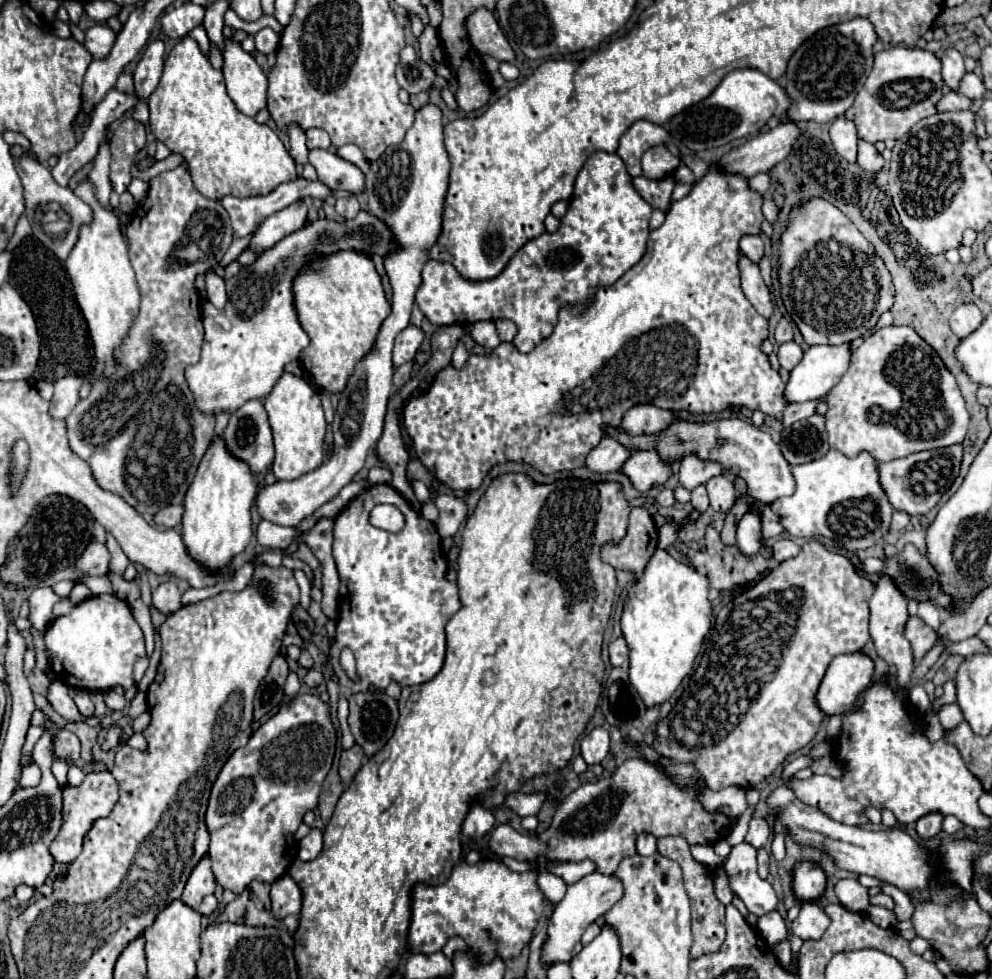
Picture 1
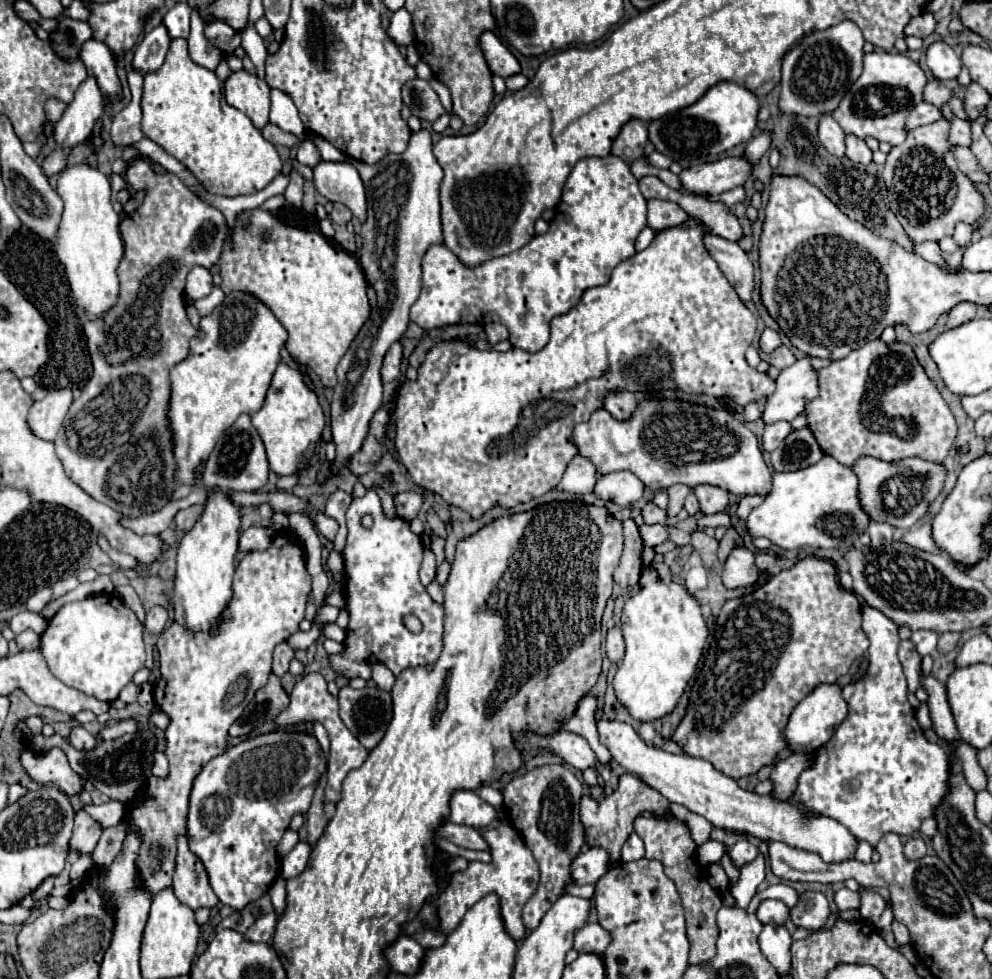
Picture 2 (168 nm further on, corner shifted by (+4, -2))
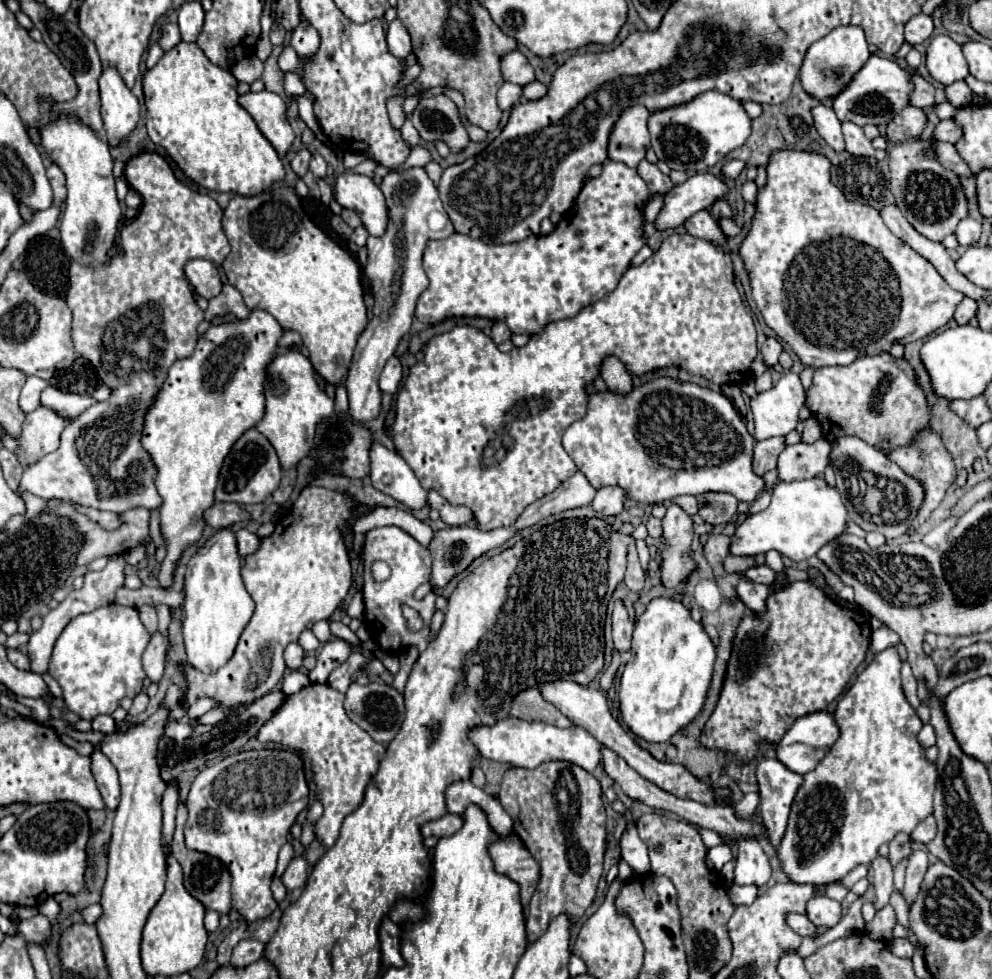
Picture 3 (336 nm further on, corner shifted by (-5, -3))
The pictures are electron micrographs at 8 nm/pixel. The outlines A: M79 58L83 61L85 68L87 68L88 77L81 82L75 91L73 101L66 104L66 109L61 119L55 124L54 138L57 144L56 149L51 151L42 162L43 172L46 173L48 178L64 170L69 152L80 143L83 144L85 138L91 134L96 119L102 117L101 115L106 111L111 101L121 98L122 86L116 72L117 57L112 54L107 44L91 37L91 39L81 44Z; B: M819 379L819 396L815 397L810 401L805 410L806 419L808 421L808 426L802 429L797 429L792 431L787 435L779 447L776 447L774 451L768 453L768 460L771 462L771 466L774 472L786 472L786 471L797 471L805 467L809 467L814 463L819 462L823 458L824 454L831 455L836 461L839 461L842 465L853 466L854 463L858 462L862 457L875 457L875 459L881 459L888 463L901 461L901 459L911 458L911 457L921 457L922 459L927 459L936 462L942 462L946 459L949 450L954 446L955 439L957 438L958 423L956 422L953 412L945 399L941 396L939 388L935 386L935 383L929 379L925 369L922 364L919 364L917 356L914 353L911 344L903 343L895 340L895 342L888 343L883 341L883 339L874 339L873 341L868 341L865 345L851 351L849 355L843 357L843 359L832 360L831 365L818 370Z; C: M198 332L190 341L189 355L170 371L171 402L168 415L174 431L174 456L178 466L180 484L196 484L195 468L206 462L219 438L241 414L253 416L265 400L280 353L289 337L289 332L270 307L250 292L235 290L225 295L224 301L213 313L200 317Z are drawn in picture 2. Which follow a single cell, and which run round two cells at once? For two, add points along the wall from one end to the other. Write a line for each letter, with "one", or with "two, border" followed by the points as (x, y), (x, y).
A: two, border (88, 76), (91, 75), (96, 80), (100, 89), (111, 100)
B: two, border (808, 425), (816, 443), (824, 453)
C: one

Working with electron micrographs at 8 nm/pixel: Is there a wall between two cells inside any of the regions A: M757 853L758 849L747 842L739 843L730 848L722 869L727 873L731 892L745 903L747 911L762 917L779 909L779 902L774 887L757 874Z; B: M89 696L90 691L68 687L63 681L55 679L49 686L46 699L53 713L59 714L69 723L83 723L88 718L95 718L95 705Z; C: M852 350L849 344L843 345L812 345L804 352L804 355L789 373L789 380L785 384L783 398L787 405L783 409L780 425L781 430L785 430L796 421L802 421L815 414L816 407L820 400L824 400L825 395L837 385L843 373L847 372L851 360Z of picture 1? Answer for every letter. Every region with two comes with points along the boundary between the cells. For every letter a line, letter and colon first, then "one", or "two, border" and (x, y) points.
A: one
B: two, border (69, 687), (68, 692), (75, 707), (88, 717)
C: two, border (819, 400), (812, 399), (787, 404)

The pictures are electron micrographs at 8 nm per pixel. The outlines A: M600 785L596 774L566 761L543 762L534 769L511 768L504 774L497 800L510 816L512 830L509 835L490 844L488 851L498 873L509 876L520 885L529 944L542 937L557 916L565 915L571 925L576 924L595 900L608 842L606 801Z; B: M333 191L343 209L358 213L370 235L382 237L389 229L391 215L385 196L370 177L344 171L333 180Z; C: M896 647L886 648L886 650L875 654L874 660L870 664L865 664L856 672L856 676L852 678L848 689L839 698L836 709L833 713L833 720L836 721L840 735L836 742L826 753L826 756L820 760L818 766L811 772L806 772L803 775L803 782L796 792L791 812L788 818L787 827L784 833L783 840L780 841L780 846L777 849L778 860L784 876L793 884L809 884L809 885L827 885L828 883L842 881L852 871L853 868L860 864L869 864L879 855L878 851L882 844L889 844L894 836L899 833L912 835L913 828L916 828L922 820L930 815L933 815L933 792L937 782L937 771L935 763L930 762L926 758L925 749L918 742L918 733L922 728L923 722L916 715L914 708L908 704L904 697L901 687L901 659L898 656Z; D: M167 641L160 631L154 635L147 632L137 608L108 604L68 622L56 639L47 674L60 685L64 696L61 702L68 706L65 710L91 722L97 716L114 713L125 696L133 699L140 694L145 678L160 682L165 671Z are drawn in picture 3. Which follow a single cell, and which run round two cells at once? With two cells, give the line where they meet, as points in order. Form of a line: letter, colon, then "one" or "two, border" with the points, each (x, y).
A: two, border (511, 833), (520, 841), (539, 868), (535, 887), (528, 899), (526, 909)
B: one
C: one
D: two, border (151, 635), (141, 655), (141, 667), (146, 677)

